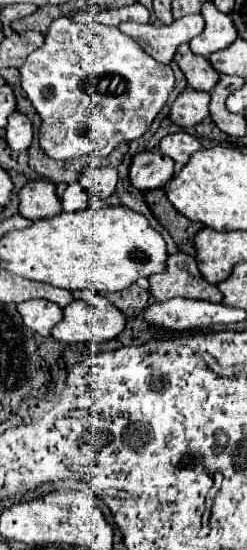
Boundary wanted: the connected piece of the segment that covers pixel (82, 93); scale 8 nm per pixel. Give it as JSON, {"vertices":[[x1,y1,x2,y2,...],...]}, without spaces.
{"vertices":[[59,17,49,25,43,47,31,53,21,67,21,87,43,119,39,143,49,157,73,159,91,155,101,159,123,141,135,141,149,131,175,87,175,75,169,65,155,61,117,27,107,27,97,21,83,25,71,17]]}

